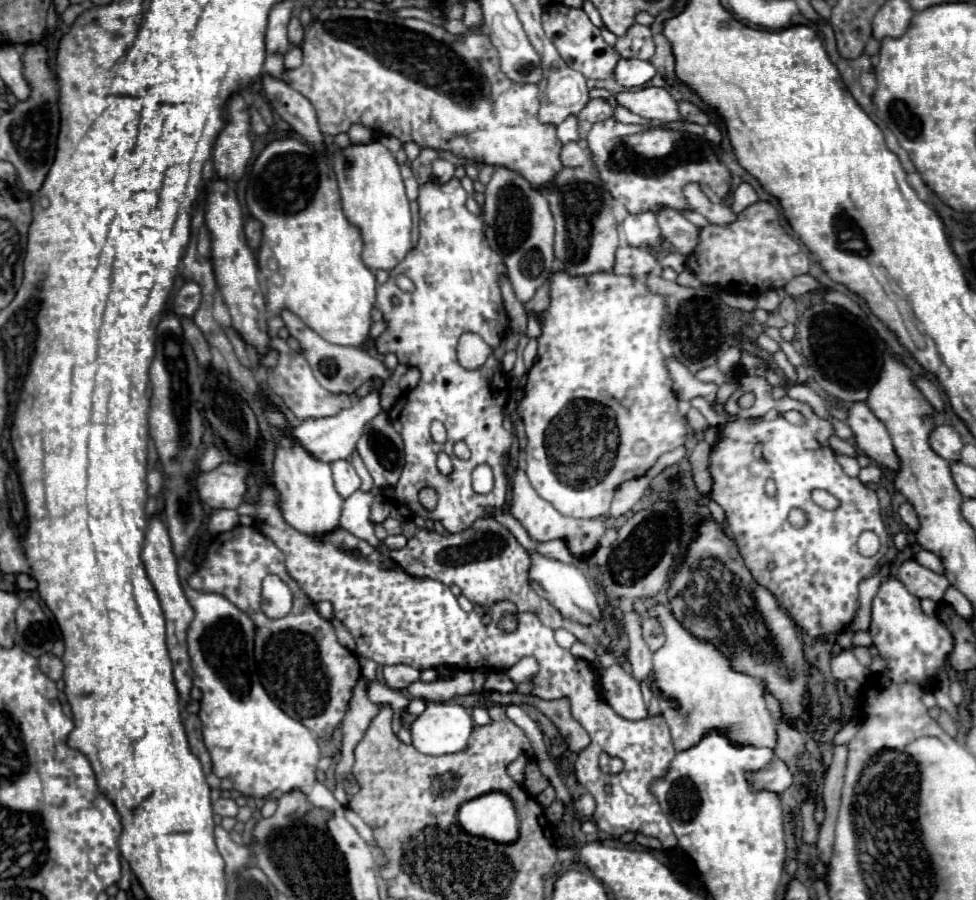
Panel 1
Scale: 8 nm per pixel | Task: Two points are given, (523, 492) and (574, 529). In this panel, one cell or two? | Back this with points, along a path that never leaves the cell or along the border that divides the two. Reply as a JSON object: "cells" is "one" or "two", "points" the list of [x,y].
{"cells":"one","points":[[549,521]]}

